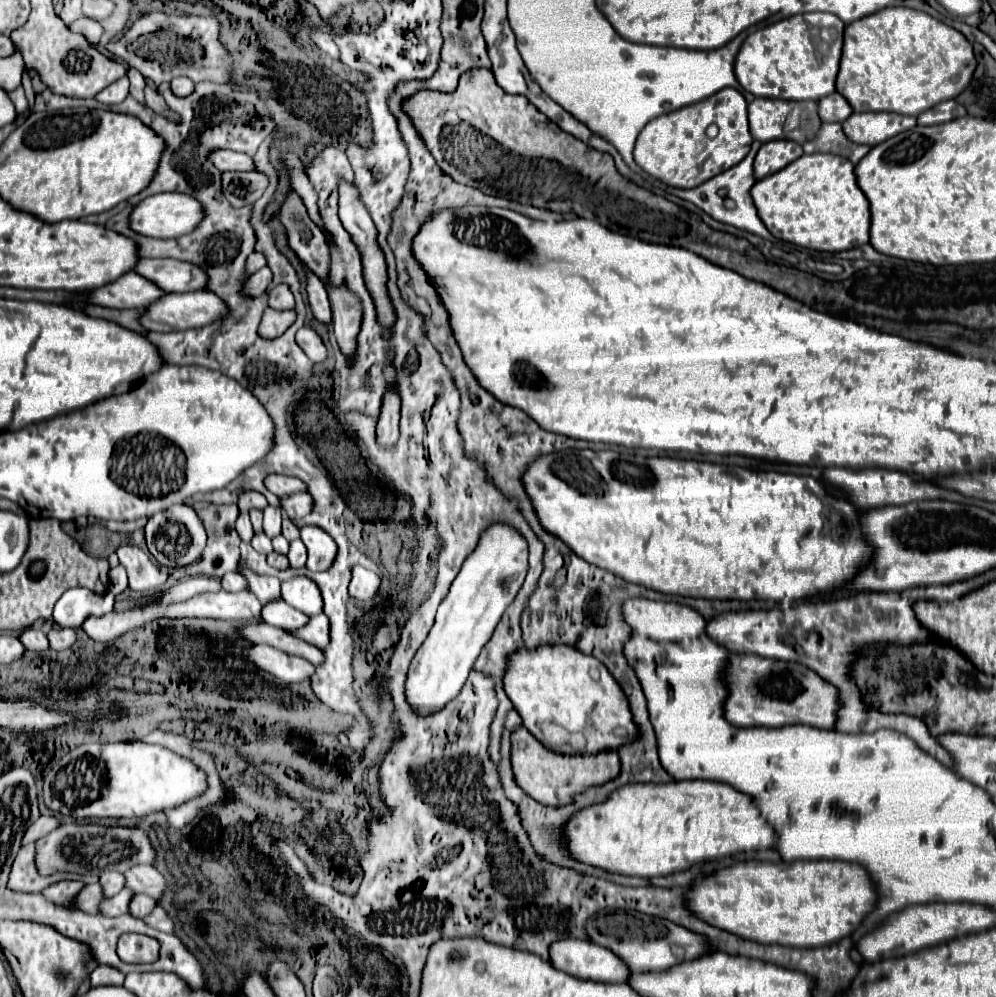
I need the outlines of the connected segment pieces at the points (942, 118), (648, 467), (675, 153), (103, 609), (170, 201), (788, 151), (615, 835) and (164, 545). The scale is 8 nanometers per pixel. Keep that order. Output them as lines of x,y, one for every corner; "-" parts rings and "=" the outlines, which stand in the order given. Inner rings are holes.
902,6
884,8
844,28
844,48
836,76
836,92
848,100
854,112
920,114
920,126
944,124
966,116
966,108
950,98
956,98
966,90
974,68
976,58
972,44
958,30
926,12
=
562,450
552,452
546,456
540,456
532,460
526,468
526,474
522,474
522,484
526,488
526,494
530,496
532,508
536,510
536,516
540,518
540,524
550,532
556,534
564,544
570,546
570,550
584,558
586,562
592,562
618,578
624,578
626,582
640,584
646,588
652,588
662,594
680,594
680,596
692,596
692,598
708,598
708,600
804,600
812,598
822,592
830,592
834,588
844,586
848,580
854,578
854,574
866,564
866,560
872,556
872,548
862,538
858,528
858,510
854,504
846,500
832,498
820,480
814,480
812,476
796,476
796,474
782,474
782,472
758,472
748,470
740,466
724,466
724,464
712,464
712,462
698,462
698,460
680,460
680,458
642,458
632,454
620,454
614,450
=
724,88
706,100
654,118
652,122
648,122
648,126
644,126
640,138
636,140
636,164
668,186
696,188
712,176
736,166
750,152
752,134
748,128
746,108
748,104
738,90
-
710,124
716,124
720,128
718,136
712,140
704,134
=
70,588
54,606
54,622
60,628
80,628
88,616
112,612
112,594
94,594
86,588
=
166,192
166,194
154,194
144,198
142,202
138,202
134,206
134,210
130,212
130,230
134,230
136,234
142,236
150,236
150,238
178,238
184,234
190,234
196,224
202,220
202,208
198,204
198,200
194,200
188,194
178,194
178,192
=
772,140
768,144
762,144
762,148
758,150
756,160
754,160
756,180
786,168
790,162
794,162
802,154
804,154
802,146
792,140
=
684,780
670,784
628,784
614,790
604,802
578,810
564,826
562,840
576,862
596,866
614,874
654,878
690,868
704,860
732,856
736,852
764,850
776,846
776,832
758,814
750,796
740,794
728,784
=
176,504
176,506
170,506
164,512
154,514
148,520
148,524
146,524
146,544
148,544
148,550
152,552
152,556
162,566
168,566
168,568
186,566
186,564
200,558
200,554
206,546
206,530
204,530
204,526
200,524
200,518
196,516
196,512
190,506

